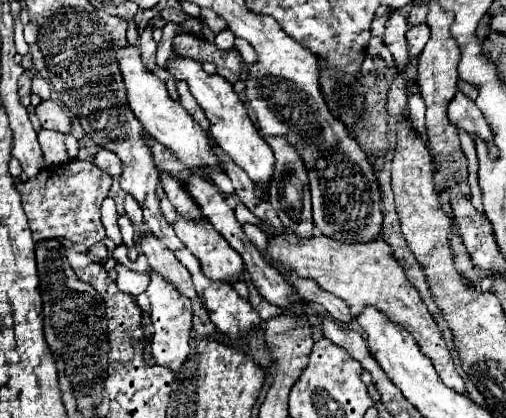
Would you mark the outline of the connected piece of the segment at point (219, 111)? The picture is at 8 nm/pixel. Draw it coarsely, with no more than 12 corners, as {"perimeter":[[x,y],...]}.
{"perimeter":[[192,59],[166,69],[188,83],[210,135],[268,193],[274,155],[244,103]]}

